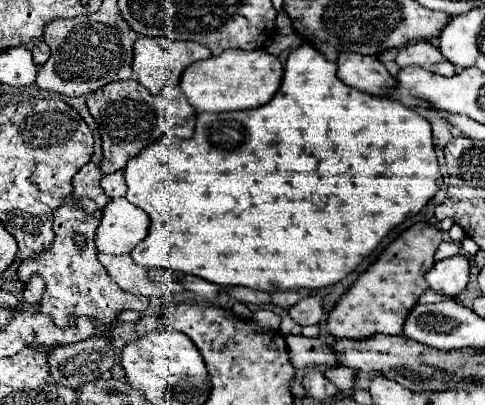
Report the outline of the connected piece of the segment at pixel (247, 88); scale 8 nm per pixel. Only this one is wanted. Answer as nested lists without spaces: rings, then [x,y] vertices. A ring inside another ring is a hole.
[[[224,50],[220,56],[190,64],[180,80],[180,88],[196,112],[230,112],[258,108],[272,100],[282,82],[282,64],[264,50]]]

